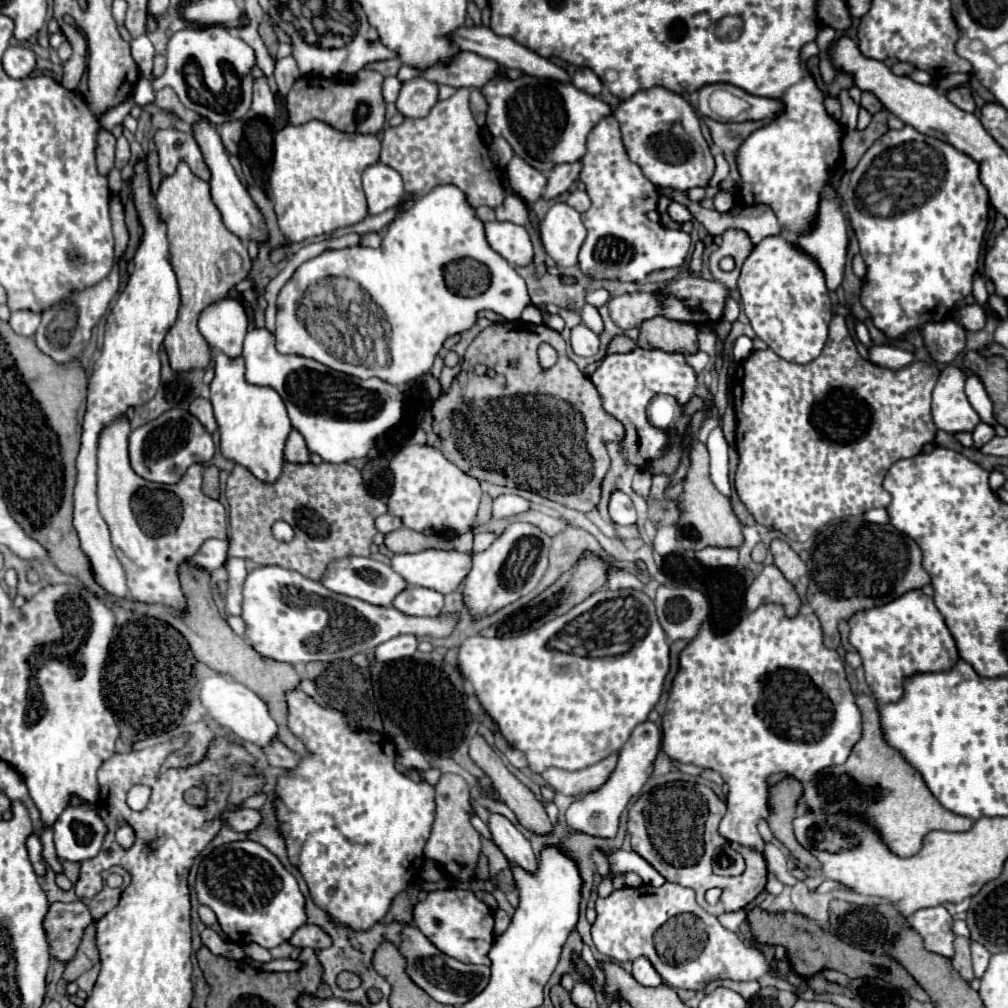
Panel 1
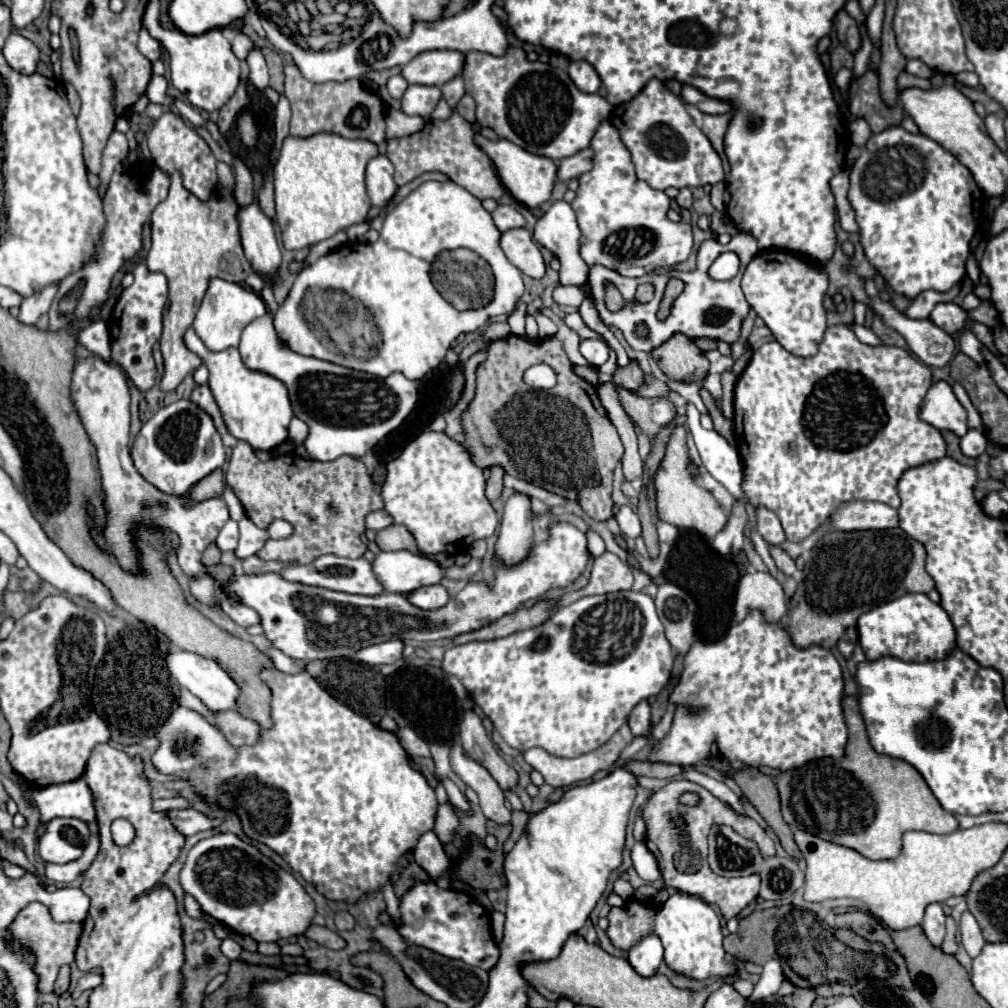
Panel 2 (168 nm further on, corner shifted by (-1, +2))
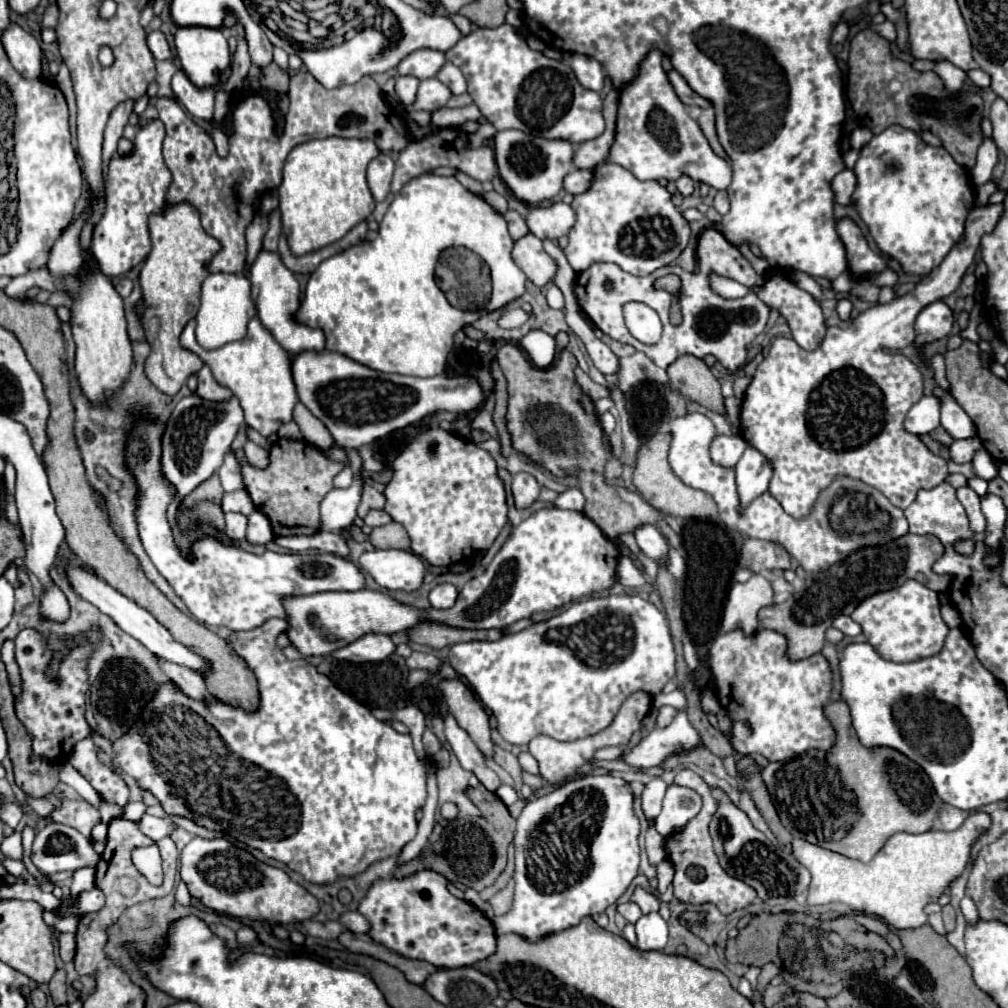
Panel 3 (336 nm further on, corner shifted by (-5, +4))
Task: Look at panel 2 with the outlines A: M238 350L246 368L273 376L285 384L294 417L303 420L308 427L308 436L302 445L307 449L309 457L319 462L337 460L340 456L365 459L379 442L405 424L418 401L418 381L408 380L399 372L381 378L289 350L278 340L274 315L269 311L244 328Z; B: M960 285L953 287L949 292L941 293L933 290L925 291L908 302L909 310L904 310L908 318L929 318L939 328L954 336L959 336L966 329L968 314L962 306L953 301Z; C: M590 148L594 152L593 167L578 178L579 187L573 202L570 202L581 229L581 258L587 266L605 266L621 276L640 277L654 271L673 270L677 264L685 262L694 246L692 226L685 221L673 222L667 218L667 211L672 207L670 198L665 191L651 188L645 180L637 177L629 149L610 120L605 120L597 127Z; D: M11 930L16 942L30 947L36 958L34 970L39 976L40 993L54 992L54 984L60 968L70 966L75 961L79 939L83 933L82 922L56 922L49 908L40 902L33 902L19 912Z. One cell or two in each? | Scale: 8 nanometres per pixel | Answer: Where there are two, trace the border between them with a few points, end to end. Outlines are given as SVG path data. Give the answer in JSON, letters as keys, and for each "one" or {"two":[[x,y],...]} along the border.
{"A":"one","B":{"two":[[952,301],[940,301],[932,309],[928,317]]},"C":"one","D":"one"}

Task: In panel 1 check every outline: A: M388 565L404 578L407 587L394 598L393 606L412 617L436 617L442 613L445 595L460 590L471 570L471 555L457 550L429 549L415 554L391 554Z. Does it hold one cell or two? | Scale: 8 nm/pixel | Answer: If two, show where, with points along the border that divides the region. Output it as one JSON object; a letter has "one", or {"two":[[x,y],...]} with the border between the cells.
{"A":{"two":[[407,585],[422,585],[435,589],[444,595]]}}

